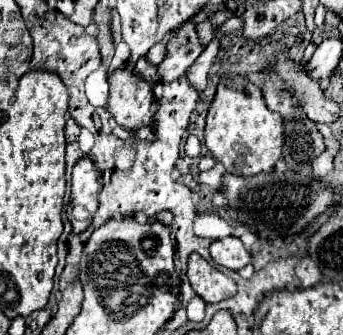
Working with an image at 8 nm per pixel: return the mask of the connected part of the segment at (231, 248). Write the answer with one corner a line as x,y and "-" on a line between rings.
228,236
224,240
212,242
210,256
214,258
216,264
230,268
230,270
240,270
246,264
250,264
250,260
252,260
252,254
244,248
240,238
236,238
236,236

